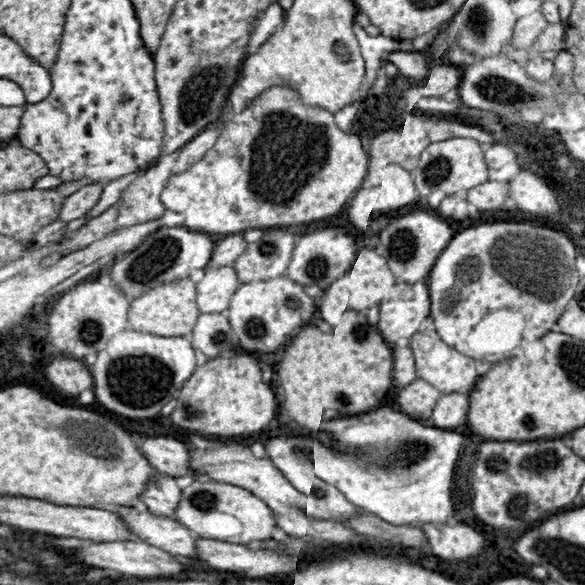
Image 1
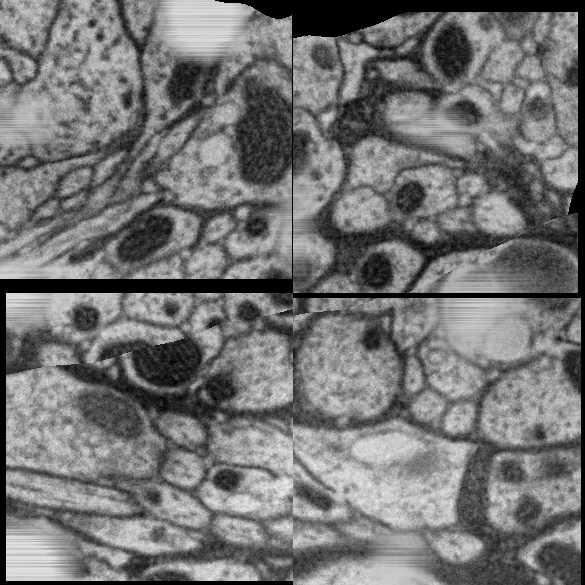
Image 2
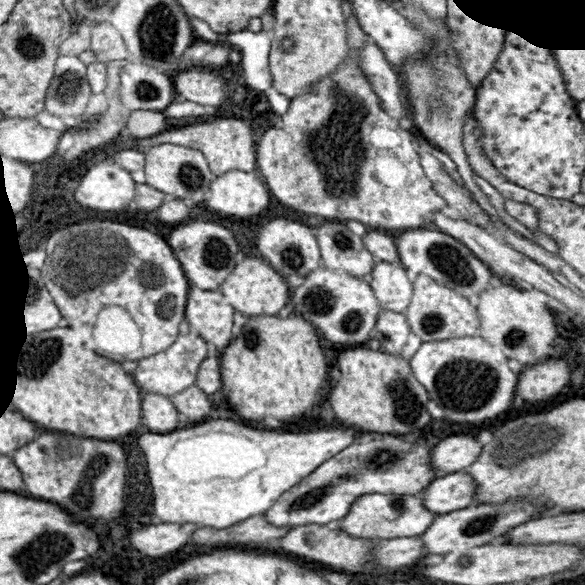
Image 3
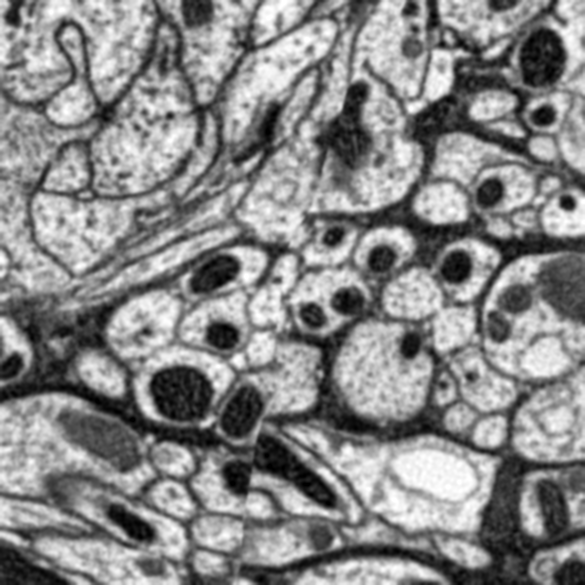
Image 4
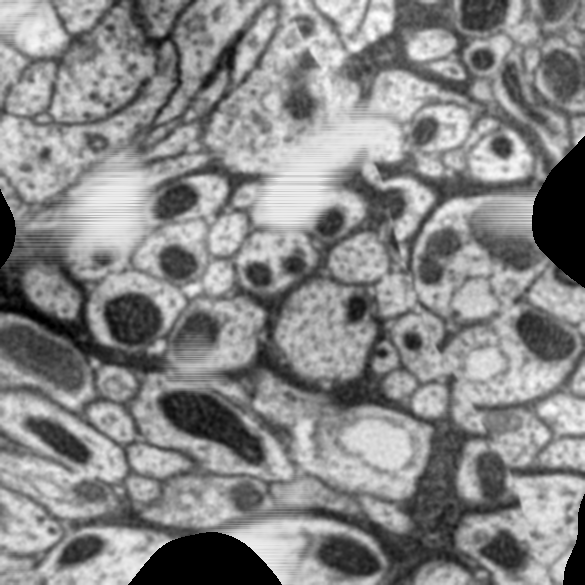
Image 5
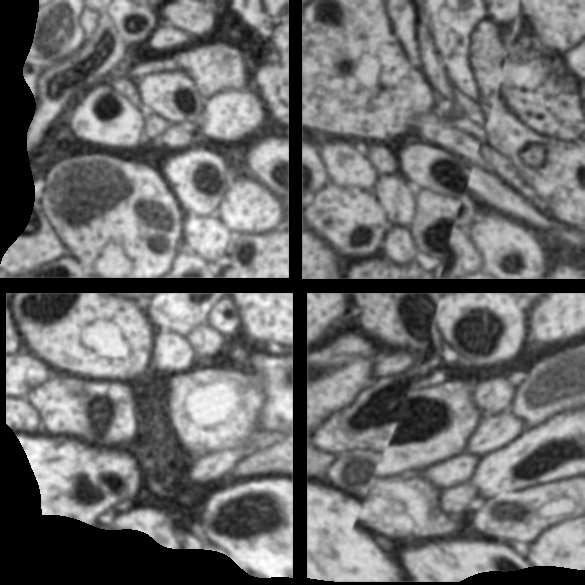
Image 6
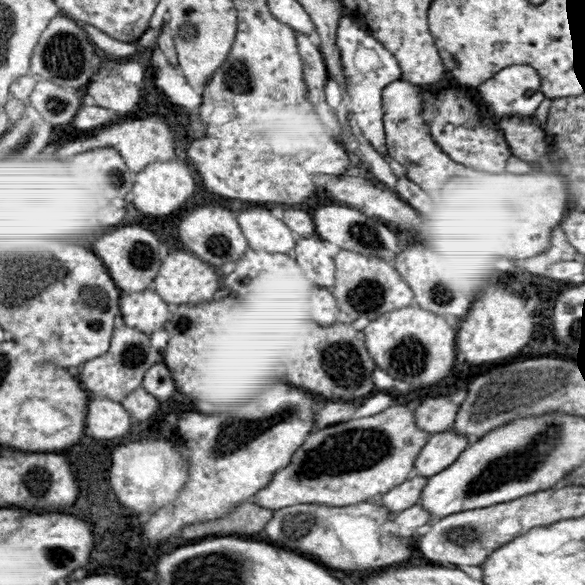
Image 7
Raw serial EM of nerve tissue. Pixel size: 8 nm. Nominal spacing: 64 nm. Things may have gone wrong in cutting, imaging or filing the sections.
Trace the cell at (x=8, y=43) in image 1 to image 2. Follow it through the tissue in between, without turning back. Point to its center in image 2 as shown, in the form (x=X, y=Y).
(x=25, y=68)

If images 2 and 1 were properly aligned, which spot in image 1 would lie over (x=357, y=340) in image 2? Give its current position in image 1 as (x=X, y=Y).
(x=348, y=329)

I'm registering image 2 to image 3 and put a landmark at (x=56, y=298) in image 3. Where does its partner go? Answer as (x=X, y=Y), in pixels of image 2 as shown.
(x=572, y=310)

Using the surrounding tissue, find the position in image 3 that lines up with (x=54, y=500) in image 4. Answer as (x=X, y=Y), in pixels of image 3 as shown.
(x=575, y=506)

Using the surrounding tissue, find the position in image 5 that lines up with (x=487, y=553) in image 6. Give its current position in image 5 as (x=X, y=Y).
(x=97, y=535)

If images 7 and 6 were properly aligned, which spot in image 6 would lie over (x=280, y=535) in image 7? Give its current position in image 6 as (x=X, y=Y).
(x=344, y=477)

